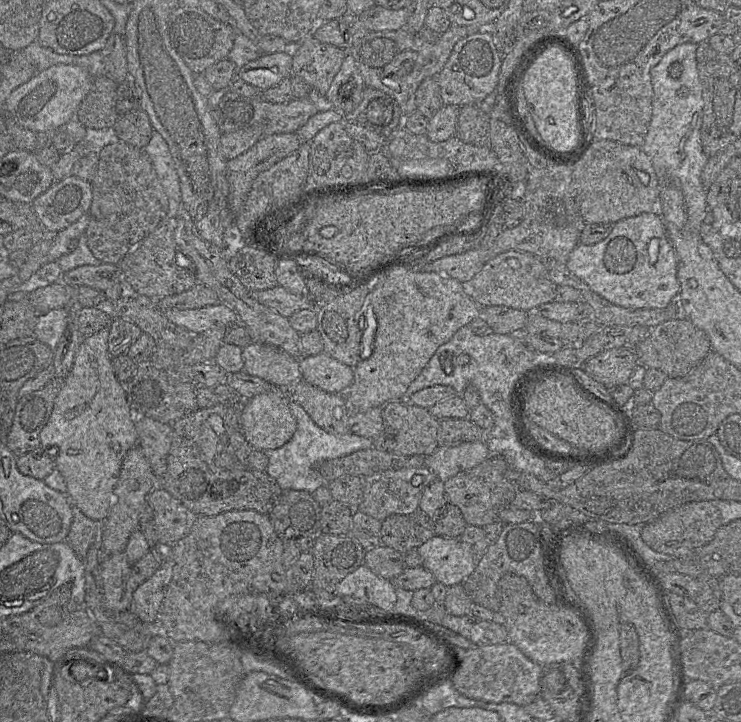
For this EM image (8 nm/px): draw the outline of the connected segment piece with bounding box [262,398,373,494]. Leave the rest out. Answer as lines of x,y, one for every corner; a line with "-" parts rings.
292,398
289,408
297,422
294,435
280,448
262,451
268,457
265,472
277,482
282,491
298,490
312,494
316,489
325,485
325,480
318,471
318,464
373,447
371,439
358,436
352,432
334,435
324,431
311,419
303,407

